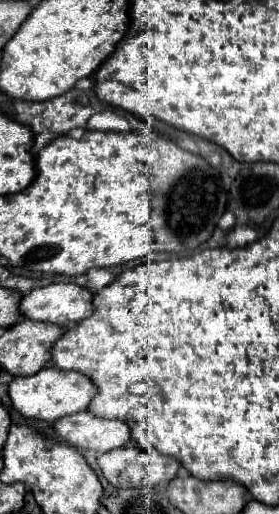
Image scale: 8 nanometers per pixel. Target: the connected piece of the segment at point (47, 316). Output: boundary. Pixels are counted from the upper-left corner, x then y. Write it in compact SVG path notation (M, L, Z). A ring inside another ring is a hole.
M52 283L24 295L18 309L26 319L68 327L92 315L92 293L74 283Z

